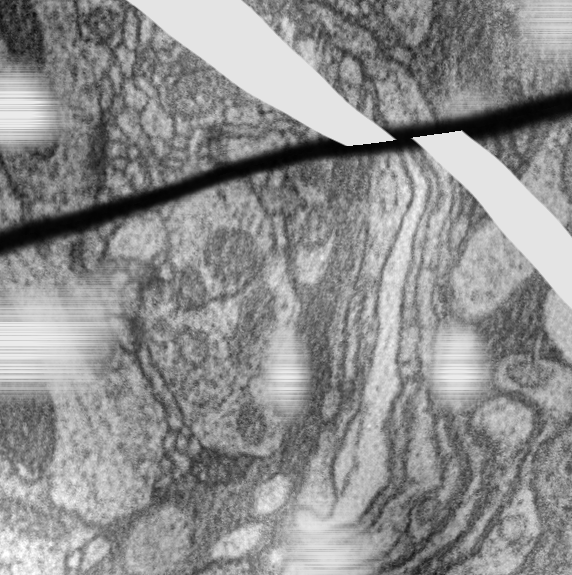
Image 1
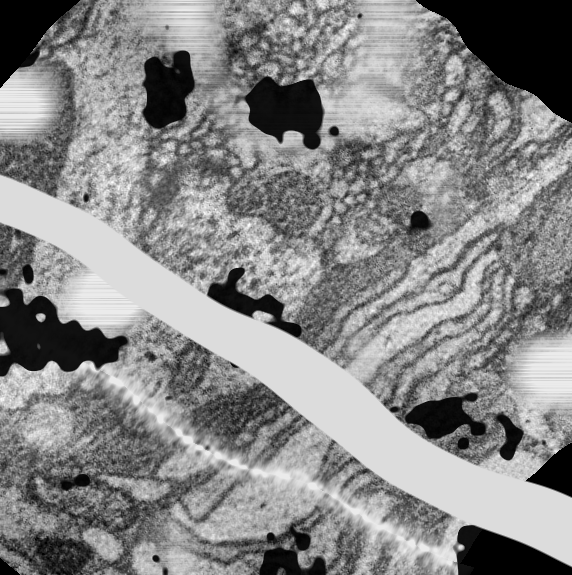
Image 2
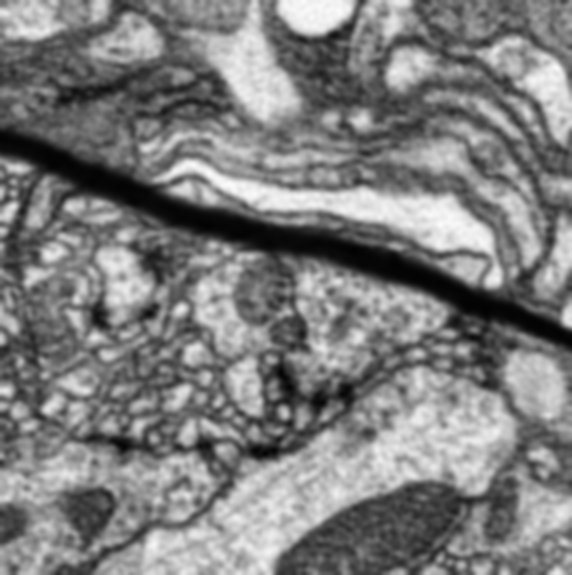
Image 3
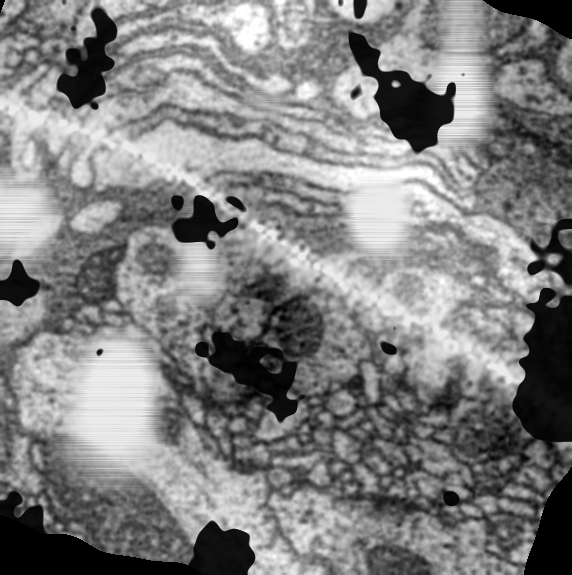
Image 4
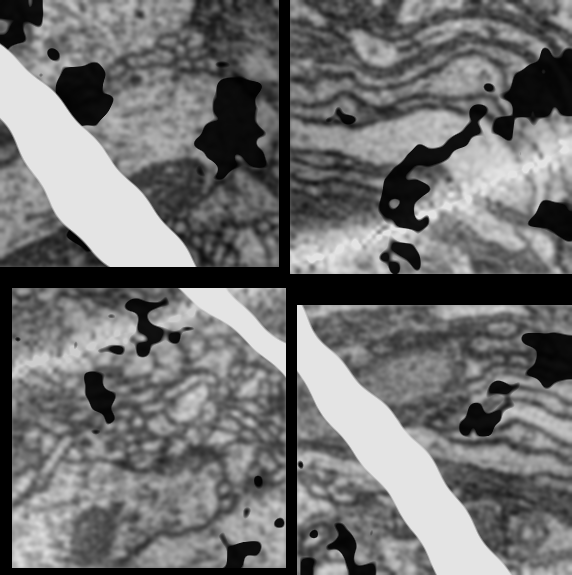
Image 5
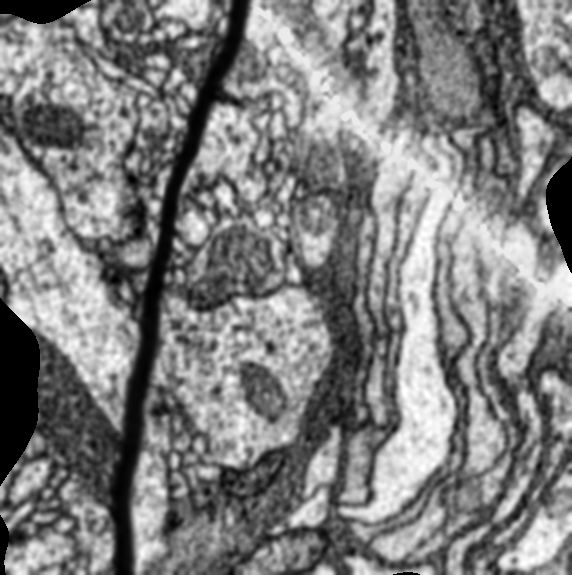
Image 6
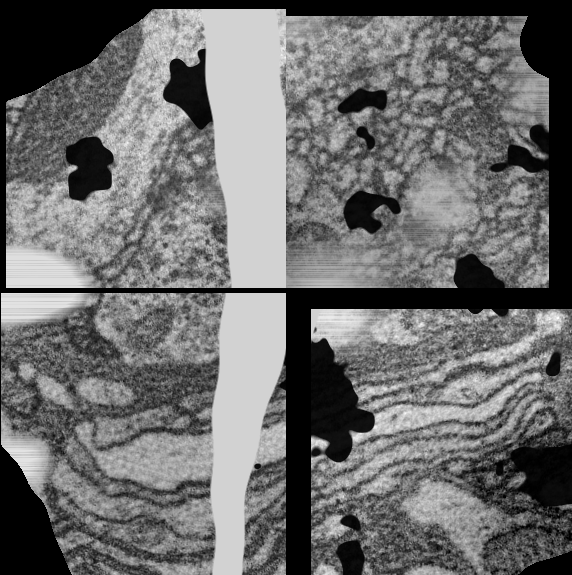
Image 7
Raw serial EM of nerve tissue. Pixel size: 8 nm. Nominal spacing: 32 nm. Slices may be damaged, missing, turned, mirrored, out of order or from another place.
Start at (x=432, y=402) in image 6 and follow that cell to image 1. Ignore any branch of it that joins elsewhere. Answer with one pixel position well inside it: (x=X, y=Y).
(x=360, y=469)

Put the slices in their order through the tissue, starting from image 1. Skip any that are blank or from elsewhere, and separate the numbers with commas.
1, 4, 3, 7, 2, 5, 6

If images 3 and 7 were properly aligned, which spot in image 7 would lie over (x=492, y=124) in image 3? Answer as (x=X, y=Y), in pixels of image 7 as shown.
(x=160, y=557)

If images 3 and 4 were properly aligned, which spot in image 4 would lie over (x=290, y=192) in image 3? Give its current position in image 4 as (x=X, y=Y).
(x=321, y=165)

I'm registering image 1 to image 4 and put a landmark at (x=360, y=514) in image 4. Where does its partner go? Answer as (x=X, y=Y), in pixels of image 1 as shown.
(x=82, y=180)

